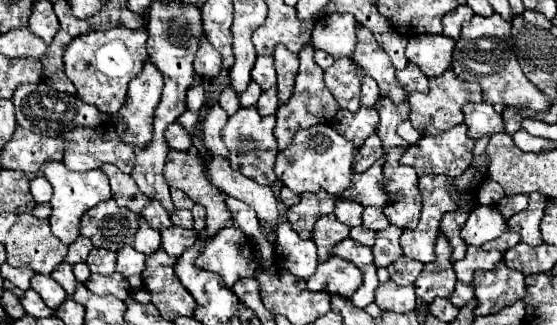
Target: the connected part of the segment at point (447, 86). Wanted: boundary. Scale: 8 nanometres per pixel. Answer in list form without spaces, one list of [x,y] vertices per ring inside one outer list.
[[[448,68],[442,76],[430,78],[430,92],[428,94],[420,94],[420,92],[412,92],[410,94],[410,98],[408,98],[408,104],[410,104],[410,122],[412,122],[412,126],[422,136],[426,136],[426,134],[438,134],[438,132],[442,132],[446,128],[452,128],[452,126],[464,122],[462,106],[466,102],[484,102],[482,92],[480,92],[480,84],[462,82]]]

